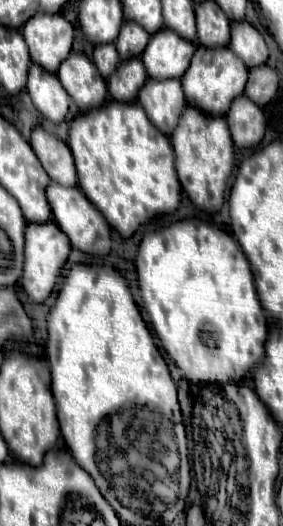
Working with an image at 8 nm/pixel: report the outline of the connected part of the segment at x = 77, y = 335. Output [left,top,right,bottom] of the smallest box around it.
[46,264,182,492]

